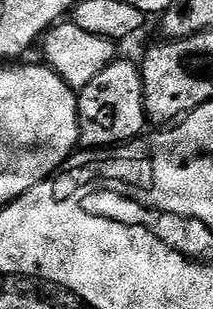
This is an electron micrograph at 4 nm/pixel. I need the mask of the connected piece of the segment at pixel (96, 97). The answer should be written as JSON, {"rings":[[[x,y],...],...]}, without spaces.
{"rings":[[[115,60],[84,87],[77,91],[79,132],[81,145],[86,148],[109,148],[132,142],[147,129],[146,105],[144,104],[144,84],[137,61]]]}

